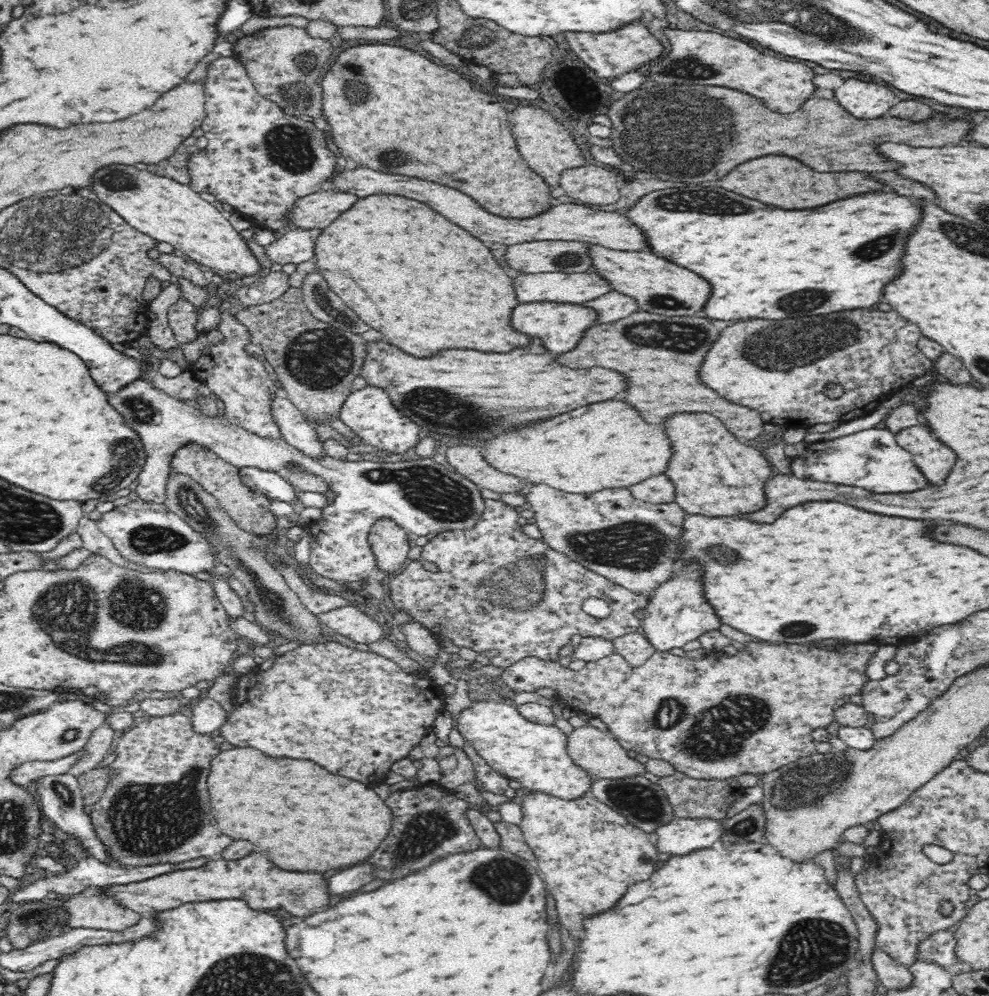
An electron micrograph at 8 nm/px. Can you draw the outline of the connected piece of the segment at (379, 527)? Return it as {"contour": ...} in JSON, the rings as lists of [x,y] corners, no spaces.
{"contour":[[[378,521],[367,536],[375,572],[384,580],[396,576],[408,562],[408,535],[392,521]]]}

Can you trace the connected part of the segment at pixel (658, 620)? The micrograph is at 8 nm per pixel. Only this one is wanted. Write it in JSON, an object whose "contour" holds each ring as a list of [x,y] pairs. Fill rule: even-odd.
{"contour":[[[692,566],[684,572],[676,572],[668,581],[661,583],[654,596],[650,598],[642,630],[655,651],[666,652],[672,648],[682,648],[687,642],[702,638],[705,632],[716,630],[720,626],[720,620],[716,618],[714,610],[706,606],[702,598],[698,576],[698,568]]]}

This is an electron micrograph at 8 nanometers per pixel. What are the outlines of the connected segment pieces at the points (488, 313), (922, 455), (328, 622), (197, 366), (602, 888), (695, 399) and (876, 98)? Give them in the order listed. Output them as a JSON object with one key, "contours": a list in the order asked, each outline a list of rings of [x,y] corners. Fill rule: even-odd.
{"contours":[[[[372,194],[372,196],[356,200],[354,206],[350,206],[346,212],[342,212],[328,228],[324,228],[318,235],[315,240],[313,261],[316,272],[326,278],[330,290],[334,290],[344,300],[346,306],[350,306],[366,324],[384,332],[386,334],[384,338],[388,342],[396,344],[398,348],[402,348],[408,354],[424,356],[424,354],[434,354],[442,348],[474,348],[474,350],[504,352],[504,350],[512,350],[516,346],[526,346],[528,344],[528,336],[518,334],[516,330],[510,328],[510,314],[516,306],[516,294],[514,294],[514,288],[512,288],[512,278],[504,274],[504,270],[494,260],[492,252],[488,252],[488,248],[480,240],[476,240],[464,228],[448,222],[444,216],[436,214],[424,202],[418,202],[418,200],[412,200],[412,198],[402,198],[402,196],[396,196],[396,194],[386,194],[386,196],[384,194]]],[[[914,426],[895,437],[900,448],[914,456],[914,462],[930,486],[942,486],[946,482],[956,458],[940,446],[940,442],[934,442],[932,434],[928,434],[924,426]]],[[[355,605],[320,613],[319,619],[332,633],[358,644],[372,644],[382,638],[388,638],[388,633],[376,619],[373,619],[372,613]]],[[[231,306],[219,310],[218,321],[213,330],[223,334],[224,338],[202,350],[200,357],[192,364],[191,373],[216,394],[225,418],[232,424],[263,438],[280,438],[281,432],[270,413],[268,399],[270,388],[274,387],[273,381],[264,369],[264,364],[246,351],[246,346],[252,344],[254,338],[250,327],[240,322]]],[[[534,791],[524,798],[521,809],[523,819],[519,827],[527,845],[538,860],[540,878],[544,880],[544,884],[556,900],[560,920],[568,924],[574,934],[580,930],[572,928],[574,924],[580,924],[582,918],[588,918],[596,912],[614,906],[630,884],[648,878],[656,868],[656,848],[650,842],[650,836],[644,830],[632,826],[622,814],[614,812],[612,808],[590,796],[564,799]]],[[[636,312],[618,322],[600,324],[584,330],[576,348],[569,350],[568,354],[554,357],[554,363],[572,370],[608,368],[622,374],[626,380],[626,390],[618,400],[630,404],[648,424],[664,422],[664,418],[676,412],[706,412],[716,416],[732,436],[736,436],[740,442],[746,442],[756,438],[765,425],[760,416],[754,410],[732,406],[720,400],[696,380],[702,358],[712,342],[718,338],[718,334],[720,326],[714,326],[706,318],[692,316],[690,320],[686,316],[672,318]],[[662,346],[666,346],[668,350],[664,350]]],[[[846,80],[834,90],[836,102],[854,118],[882,118],[898,100],[892,90],[860,80]]]]}

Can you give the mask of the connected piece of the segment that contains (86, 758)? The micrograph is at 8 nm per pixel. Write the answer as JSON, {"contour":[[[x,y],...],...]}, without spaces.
{"contour":[[[104,723],[88,738],[82,752],[80,752],[80,756],[70,764],[68,772],[77,778],[78,774],[82,774],[88,770],[92,770],[94,766],[98,766],[106,758],[108,750],[112,746],[113,738],[113,732],[108,729],[107,723]]]}

